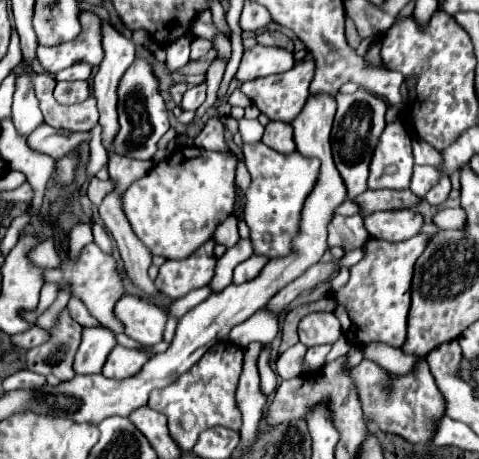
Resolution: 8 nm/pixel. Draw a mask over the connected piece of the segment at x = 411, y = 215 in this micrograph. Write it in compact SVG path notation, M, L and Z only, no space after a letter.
M381 210L363 216L367 234L379 240L399 242L415 236L423 224L423 216L413 210Z

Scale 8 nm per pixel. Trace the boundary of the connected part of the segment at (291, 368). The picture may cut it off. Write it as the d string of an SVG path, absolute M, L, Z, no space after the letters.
M295 344L293 348L287 350L287 354L283 354L279 360L277 360L277 374L283 378L283 380L291 380L295 376L301 374L301 358L305 356L305 350L299 350L299 344Z

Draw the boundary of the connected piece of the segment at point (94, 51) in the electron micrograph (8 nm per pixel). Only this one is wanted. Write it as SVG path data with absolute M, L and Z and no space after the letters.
M81 12L79 20L83 24L83 36L71 42L63 42L57 46L39 46L37 60L47 72L61 72L77 62L87 62L91 66L99 66L105 58L103 50L103 34L101 20L95 12Z

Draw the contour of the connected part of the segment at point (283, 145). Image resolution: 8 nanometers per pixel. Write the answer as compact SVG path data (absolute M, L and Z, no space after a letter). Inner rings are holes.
M269 122L265 126L265 134L261 142L281 154L291 154L295 152L295 142L293 142L293 126L283 124L283 122Z

